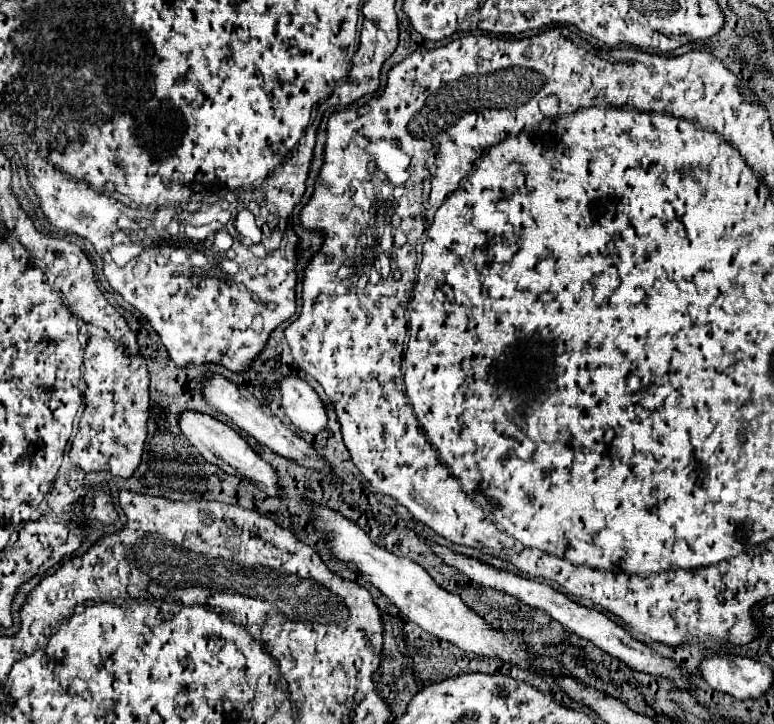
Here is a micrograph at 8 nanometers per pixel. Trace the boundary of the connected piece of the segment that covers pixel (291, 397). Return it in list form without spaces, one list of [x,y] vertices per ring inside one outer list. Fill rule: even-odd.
[[[285,375],[279,381],[279,391],[281,407],[299,431],[315,435],[325,427],[325,407],[311,385],[307,385],[297,375]]]

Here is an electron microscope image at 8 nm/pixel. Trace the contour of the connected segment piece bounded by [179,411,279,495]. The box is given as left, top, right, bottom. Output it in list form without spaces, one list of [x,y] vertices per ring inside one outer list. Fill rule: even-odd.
[[[183,411],[183,415],[179,415],[179,427],[183,431],[183,435],[187,437],[187,441],[199,449],[199,453],[203,455],[205,461],[221,467],[225,473],[229,475],[237,475],[237,477],[247,477],[249,481],[253,481],[261,491],[265,491],[267,495],[279,495],[277,489],[277,475],[275,469],[263,461],[249,445],[247,441],[235,431],[231,429],[227,423],[221,423],[217,419],[213,419],[211,415],[199,413],[199,411]]]

